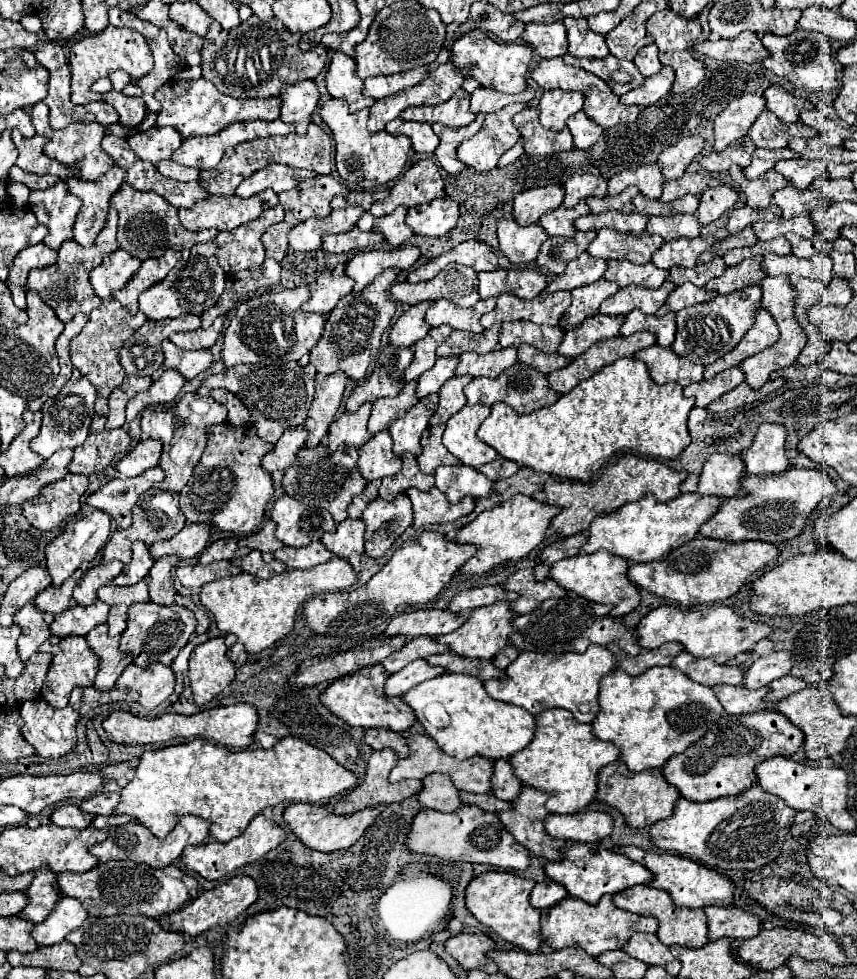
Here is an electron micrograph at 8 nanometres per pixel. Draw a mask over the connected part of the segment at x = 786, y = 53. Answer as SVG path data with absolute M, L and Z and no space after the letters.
M800 29L784 37L766 33L762 37L762 45L770 51L770 55L764 59L764 67L778 77L786 77L790 83L794 83L796 89L812 93L812 91L830 91L840 87L836 77L836 65L832 61L830 41L822 33L810 33Z

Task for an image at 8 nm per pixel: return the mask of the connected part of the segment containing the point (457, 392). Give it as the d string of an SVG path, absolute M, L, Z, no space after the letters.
M452 377L450 381L446 381L446 385L442 385L440 389L440 405L438 411L434 413L434 417L430 419L430 425L440 425L446 423L452 415L456 415L464 405L466 405L466 397L464 397L464 387L472 381L472 377Z

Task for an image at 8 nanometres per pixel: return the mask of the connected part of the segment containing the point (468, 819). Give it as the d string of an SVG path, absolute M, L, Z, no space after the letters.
M462 805L452 813L440 813L424 809L412 821L410 833L406 835L406 845L412 853L434 855L452 863L484 863L500 869L526 869L530 863L530 853L512 839L506 827L500 823L496 813L482 811L474 805Z

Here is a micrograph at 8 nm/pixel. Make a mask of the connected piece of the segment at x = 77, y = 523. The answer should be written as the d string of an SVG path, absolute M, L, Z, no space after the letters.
M92 511L90 515L74 515L66 527L64 533L60 533L52 543L46 547L46 565L52 575L54 585L62 585L66 577L70 577L84 561L92 561L96 553L106 545L110 537L110 517L102 511Z

